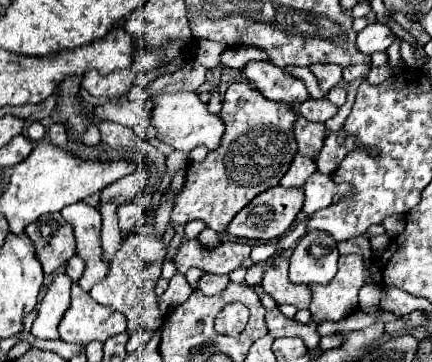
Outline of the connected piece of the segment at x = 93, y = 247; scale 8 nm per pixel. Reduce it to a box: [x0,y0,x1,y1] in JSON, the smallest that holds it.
[61,202,109,292]

